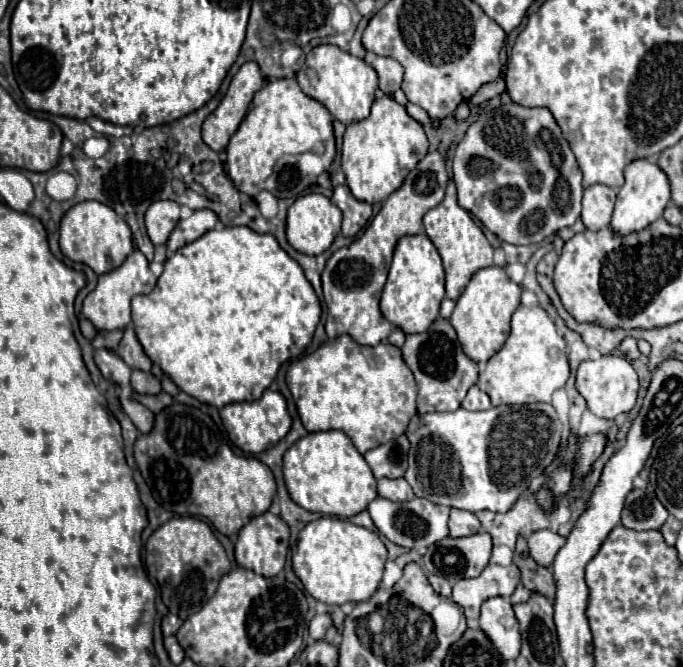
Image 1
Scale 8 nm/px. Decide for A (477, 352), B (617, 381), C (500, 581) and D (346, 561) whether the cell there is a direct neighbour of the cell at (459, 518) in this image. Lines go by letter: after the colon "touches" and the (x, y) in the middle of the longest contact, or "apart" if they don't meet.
A: apart
B: apart
C: apart
D: apart

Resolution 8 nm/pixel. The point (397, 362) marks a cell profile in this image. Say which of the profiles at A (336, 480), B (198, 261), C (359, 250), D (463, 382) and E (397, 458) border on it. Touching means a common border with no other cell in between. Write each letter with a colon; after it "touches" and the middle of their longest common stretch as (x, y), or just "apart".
A: touches (343, 433)
B: touches (296, 357)
C: touches (356, 341)
D: touches (413, 377)
E: touches (384, 443)

